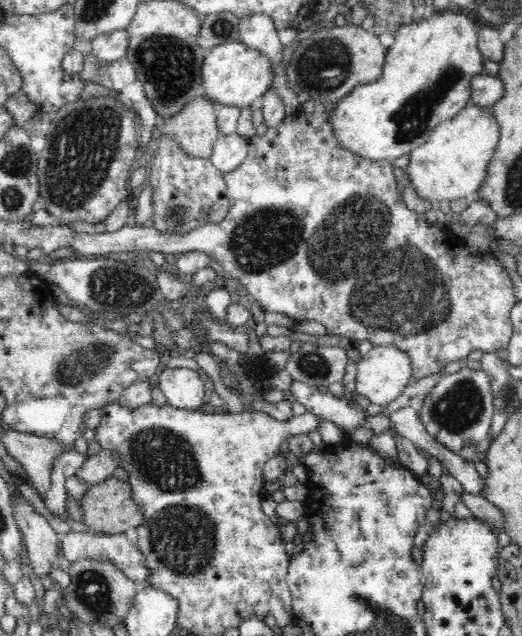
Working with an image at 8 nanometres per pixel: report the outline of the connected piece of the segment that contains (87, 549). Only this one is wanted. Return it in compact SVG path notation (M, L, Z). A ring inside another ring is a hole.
M71 530L60 540L62 555L71 563L83 558L109 558L129 579L141 586L152 577L145 554L137 542L131 542L124 533L106 535Z

